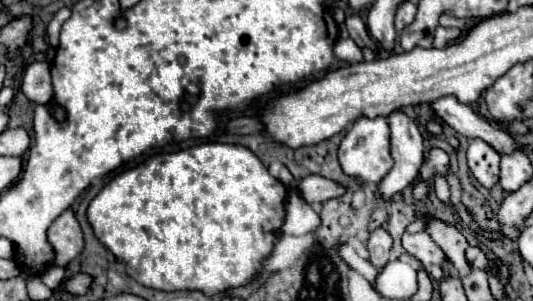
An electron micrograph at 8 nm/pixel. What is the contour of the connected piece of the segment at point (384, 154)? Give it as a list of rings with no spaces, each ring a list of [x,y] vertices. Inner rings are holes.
[[[360,117],[344,135],[338,149],[338,161],[342,171],[348,177],[354,177],[360,185],[378,185],[384,179],[384,175],[392,169],[388,121],[384,117],[376,117],[376,119]]]

